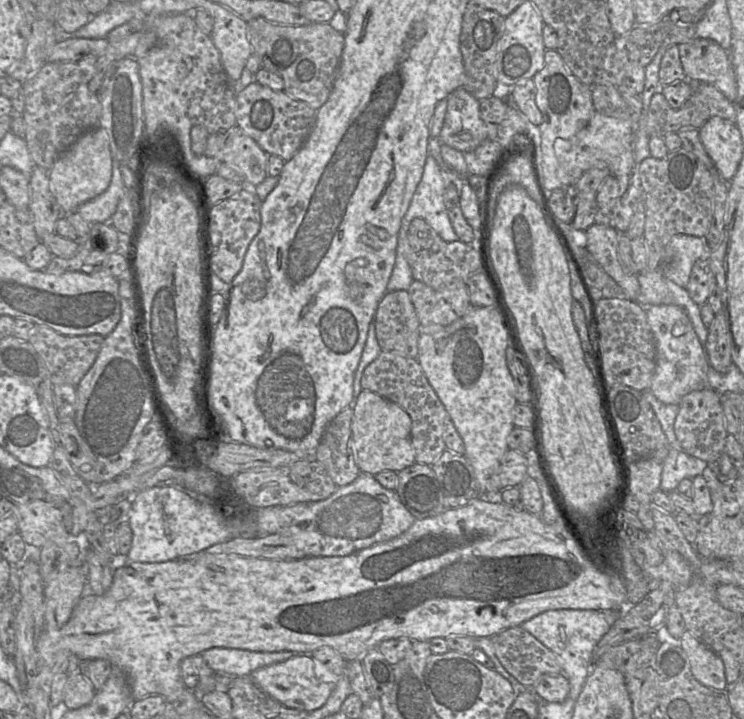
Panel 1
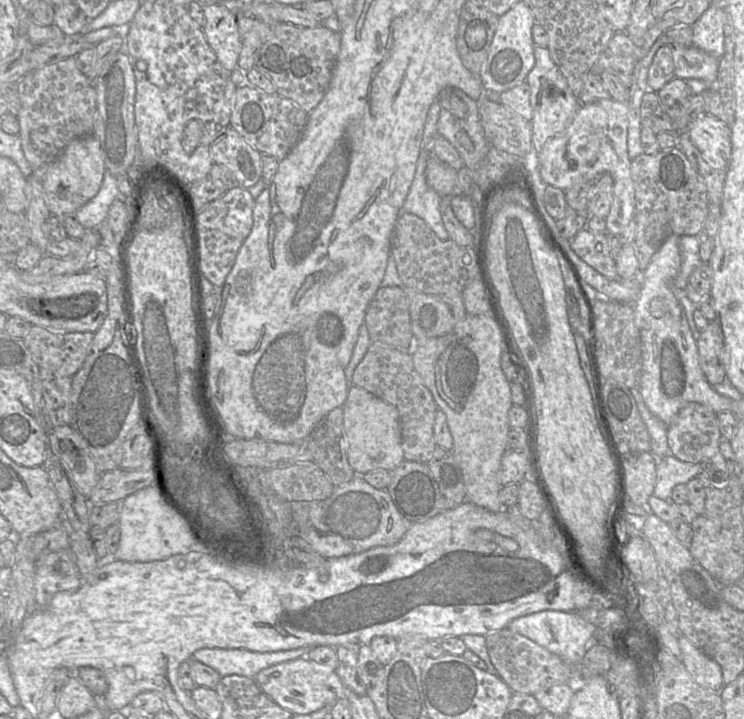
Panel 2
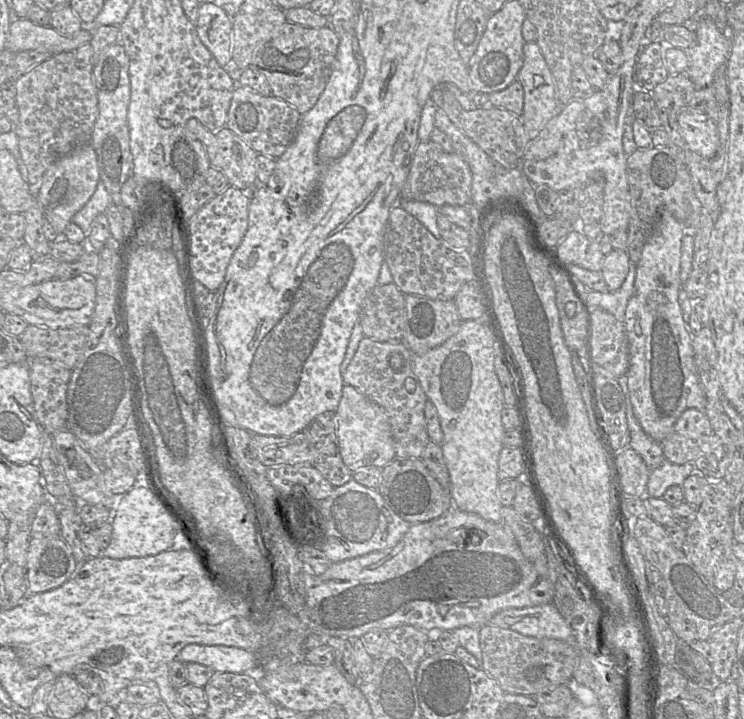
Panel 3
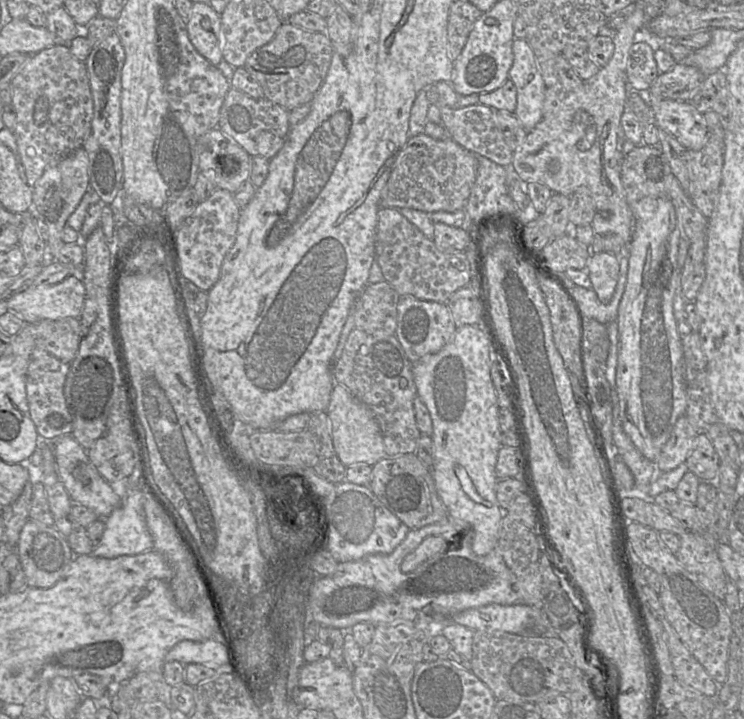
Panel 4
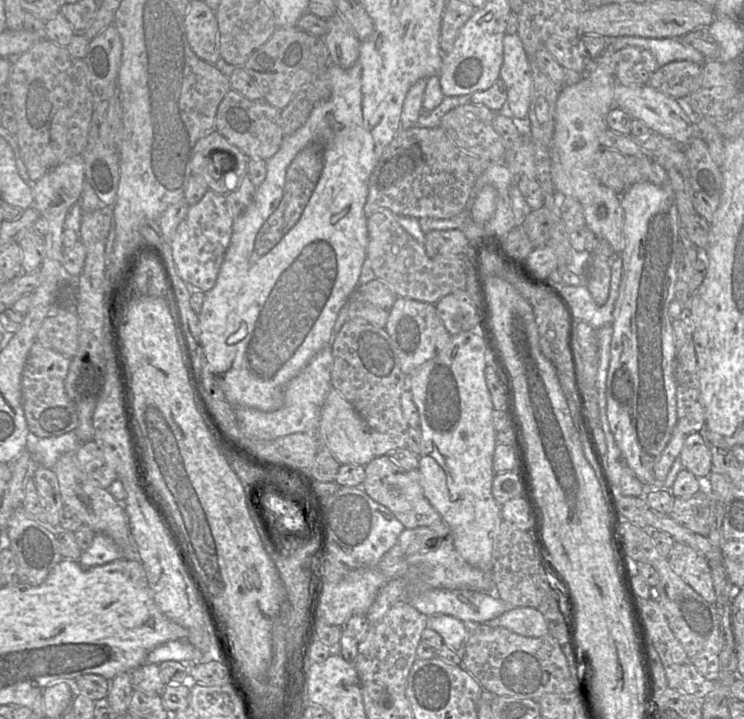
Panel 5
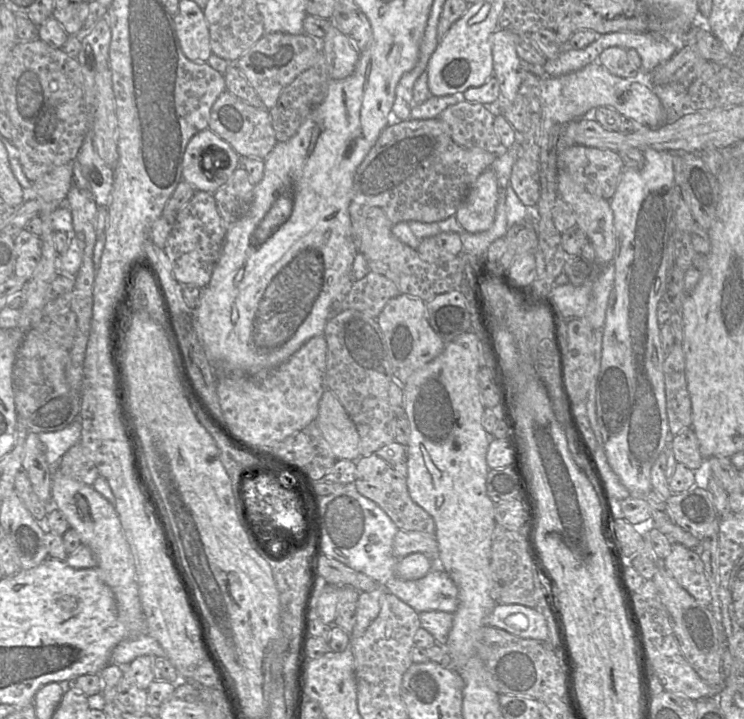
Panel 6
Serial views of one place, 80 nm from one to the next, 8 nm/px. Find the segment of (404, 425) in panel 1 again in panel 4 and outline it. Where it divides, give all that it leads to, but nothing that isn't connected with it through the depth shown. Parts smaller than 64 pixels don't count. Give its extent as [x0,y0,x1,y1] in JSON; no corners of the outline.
[326,386,386,466]

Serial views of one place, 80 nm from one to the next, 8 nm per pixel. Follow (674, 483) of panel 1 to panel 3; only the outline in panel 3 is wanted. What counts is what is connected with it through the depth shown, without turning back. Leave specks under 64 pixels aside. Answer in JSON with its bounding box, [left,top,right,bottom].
[644,459,695,498]

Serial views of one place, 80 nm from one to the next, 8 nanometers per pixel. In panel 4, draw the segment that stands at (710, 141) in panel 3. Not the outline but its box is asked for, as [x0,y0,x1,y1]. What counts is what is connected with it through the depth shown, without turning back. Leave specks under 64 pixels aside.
[650,100,709,151]

